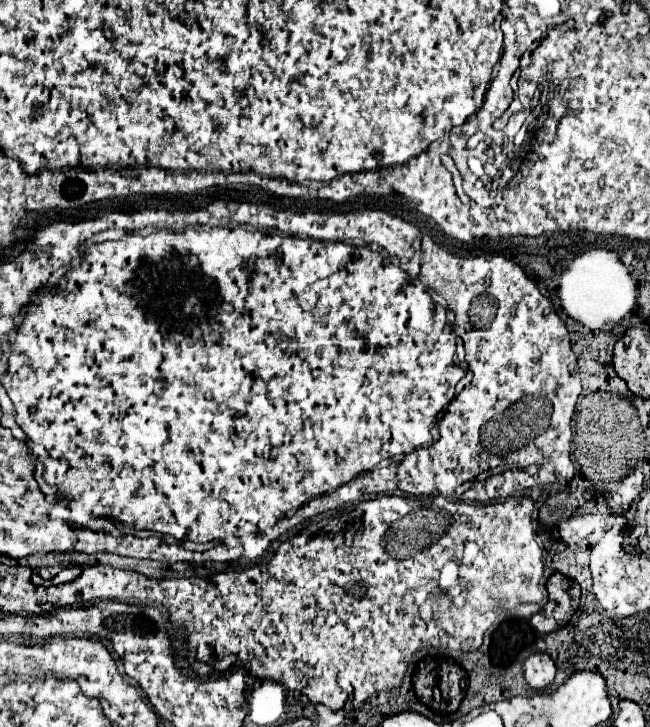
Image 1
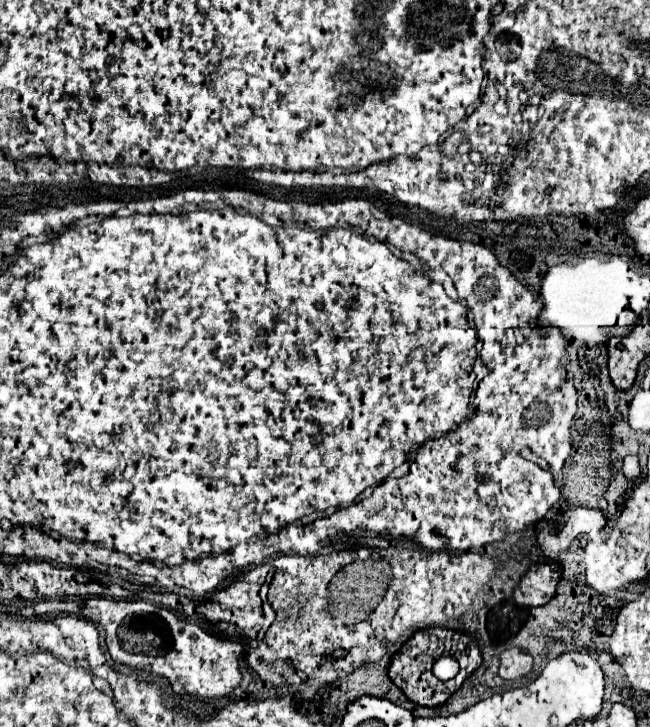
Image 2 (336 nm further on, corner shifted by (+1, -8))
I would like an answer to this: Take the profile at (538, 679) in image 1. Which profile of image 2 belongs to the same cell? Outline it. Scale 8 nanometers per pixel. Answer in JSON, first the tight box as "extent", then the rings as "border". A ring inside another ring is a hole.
{"extent":[500,648,532,680],"border":[[[510,648],[500,654],[500,676],[506,680],[522,678],[532,670],[532,656],[520,648]]]}

